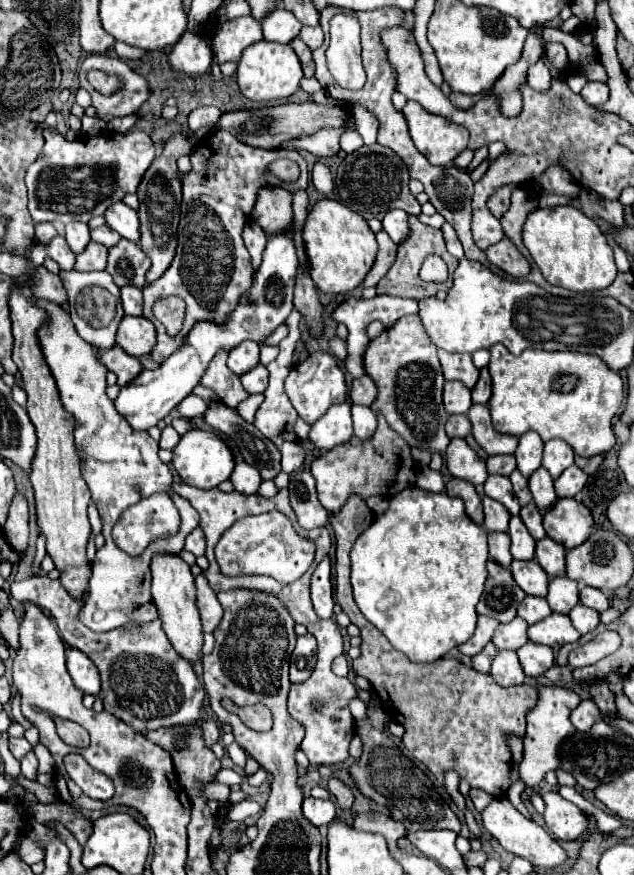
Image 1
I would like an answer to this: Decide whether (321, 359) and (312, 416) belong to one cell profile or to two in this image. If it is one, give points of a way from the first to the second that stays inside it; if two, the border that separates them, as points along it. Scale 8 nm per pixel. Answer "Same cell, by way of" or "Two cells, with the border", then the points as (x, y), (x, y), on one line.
Same cell, by way of (321, 368)

